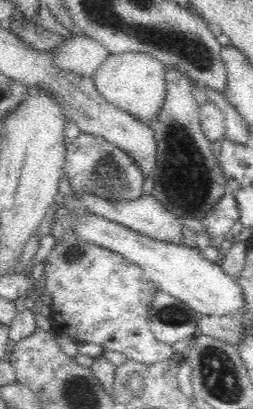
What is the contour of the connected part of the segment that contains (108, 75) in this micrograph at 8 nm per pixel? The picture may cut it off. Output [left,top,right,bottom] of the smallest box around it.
[92,53,166,125]

